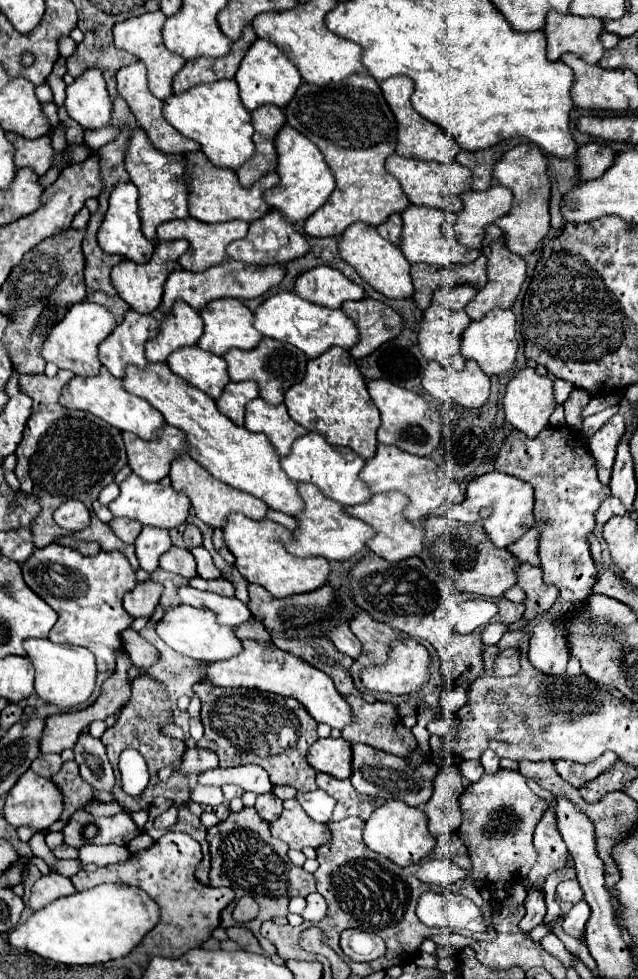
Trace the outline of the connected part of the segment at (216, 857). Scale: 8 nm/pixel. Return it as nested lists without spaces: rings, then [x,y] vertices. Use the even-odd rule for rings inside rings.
[[[243,808],[241,812],[231,812],[227,820],[209,828],[207,840],[211,846],[211,886],[227,886],[235,892],[235,900],[251,896],[259,904],[259,914],[249,922],[249,929],[258,939],[267,954],[275,954],[277,948],[260,934],[261,924],[275,916],[287,916],[287,904],[293,896],[309,896],[315,892],[313,874],[289,864],[287,844],[275,840],[269,832],[269,824],[257,814],[255,808]]]

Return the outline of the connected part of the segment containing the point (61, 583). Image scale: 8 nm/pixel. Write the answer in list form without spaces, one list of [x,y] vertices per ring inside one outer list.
[[[49,544],[45,548],[37,548],[21,568],[25,584],[37,596],[41,596],[59,616],[49,632],[49,640],[91,650],[97,660],[97,672],[115,670],[115,654],[123,650],[121,632],[133,624],[133,616],[125,612],[121,600],[137,584],[135,572],[129,566],[125,554],[99,552],[95,556],[83,556],[73,548]]]

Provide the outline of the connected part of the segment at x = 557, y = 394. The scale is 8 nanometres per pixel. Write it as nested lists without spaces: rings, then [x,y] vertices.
[[[556,379],[553,382],[554,398],[558,404],[563,404],[569,397],[569,394],[574,389],[574,386],[564,380]]]

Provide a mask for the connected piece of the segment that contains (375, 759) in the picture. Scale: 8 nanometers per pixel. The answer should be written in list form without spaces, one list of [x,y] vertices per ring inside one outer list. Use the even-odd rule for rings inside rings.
[[[355,744],[353,746],[353,774],[351,784],[357,792],[367,796],[381,796],[385,800],[403,800],[409,806],[421,806],[425,804],[433,794],[433,778],[437,776],[439,766],[423,762],[421,766],[411,768],[407,764],[407,758],[375,750],[367,744]]]

